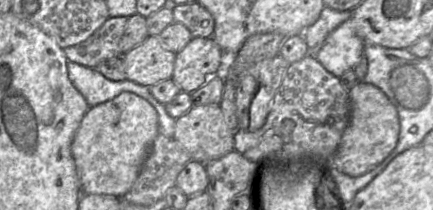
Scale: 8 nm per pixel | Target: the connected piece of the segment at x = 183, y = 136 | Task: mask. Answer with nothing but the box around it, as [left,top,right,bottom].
[173,104,234,163]

